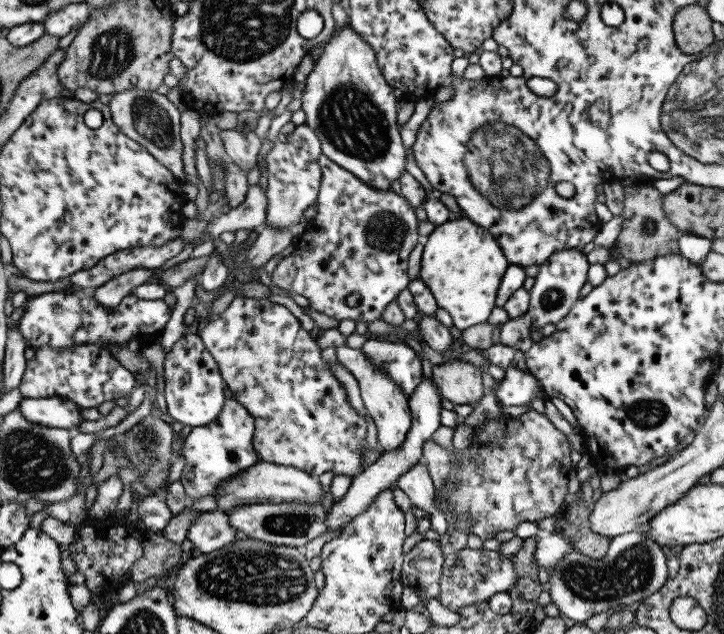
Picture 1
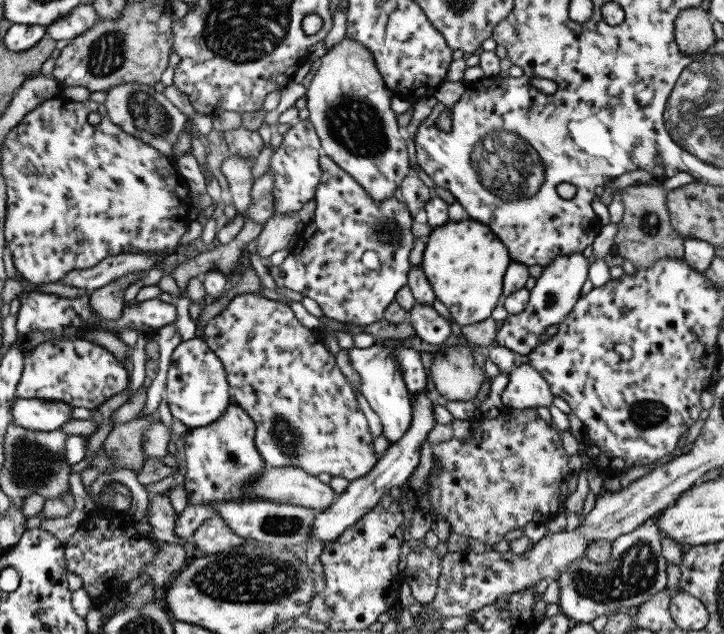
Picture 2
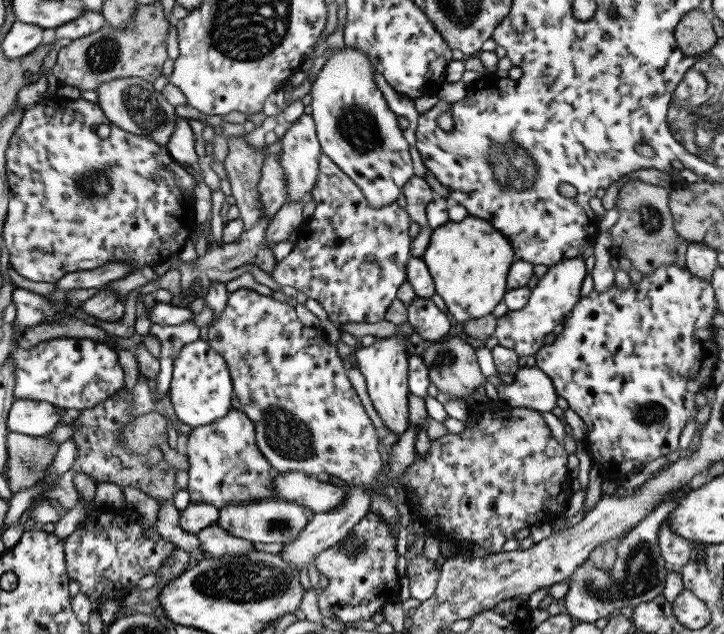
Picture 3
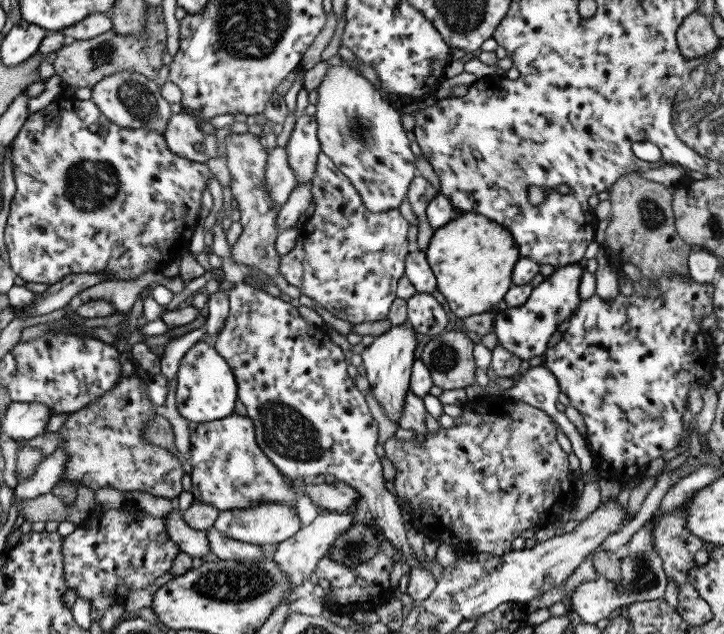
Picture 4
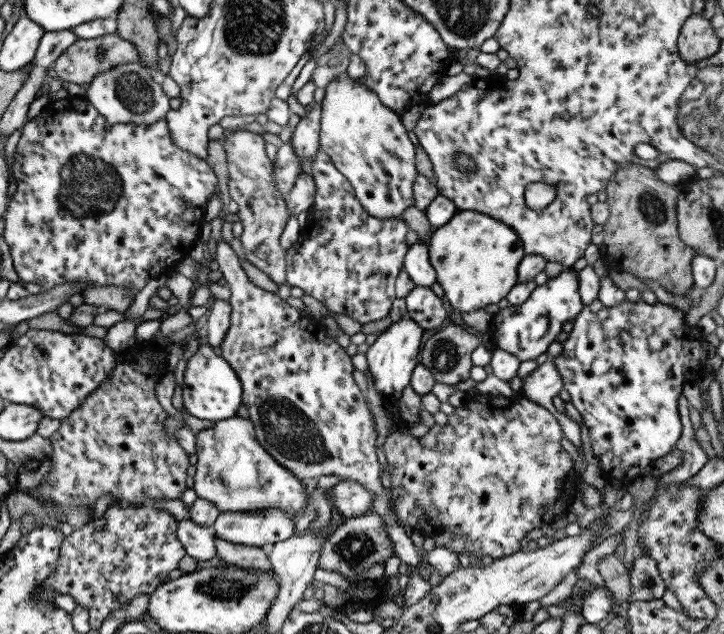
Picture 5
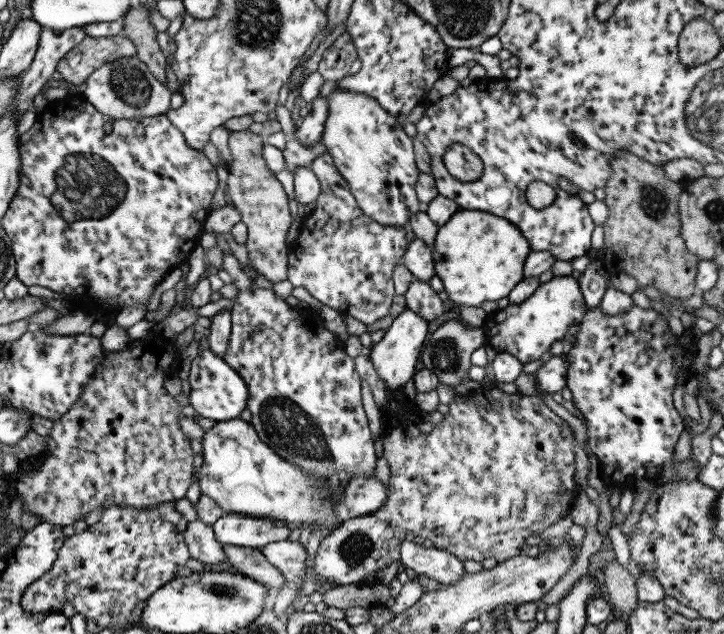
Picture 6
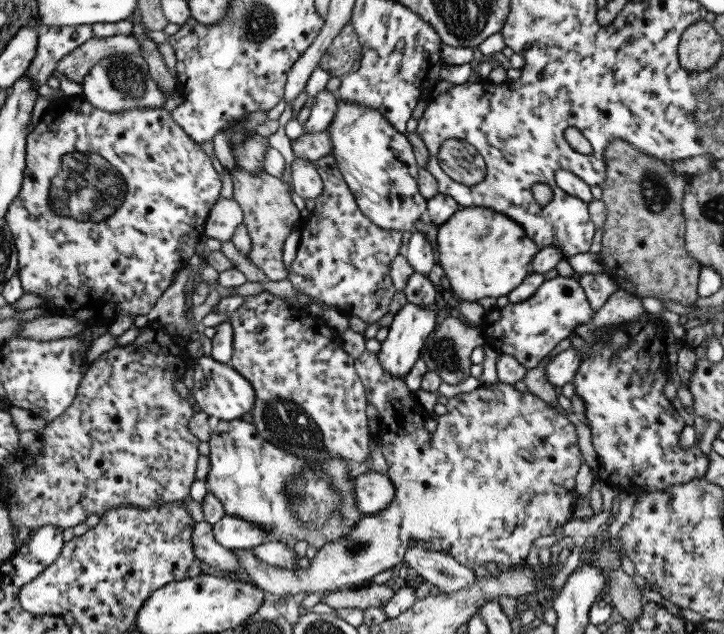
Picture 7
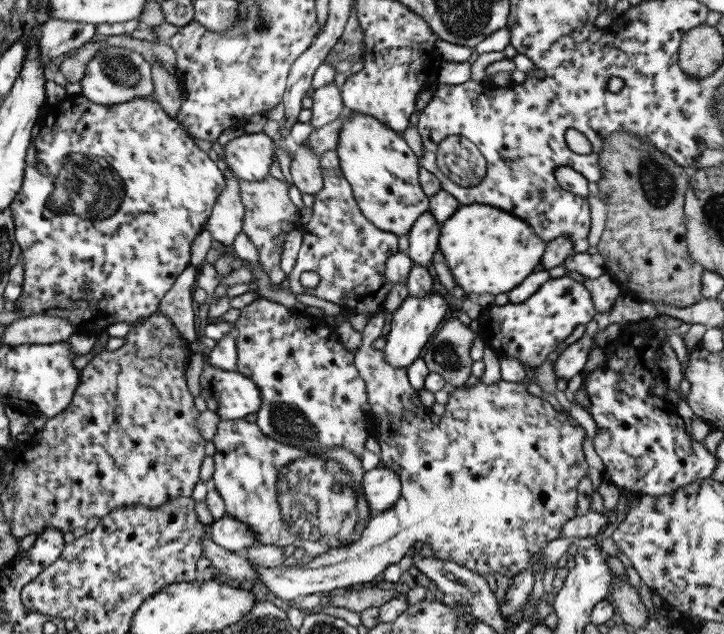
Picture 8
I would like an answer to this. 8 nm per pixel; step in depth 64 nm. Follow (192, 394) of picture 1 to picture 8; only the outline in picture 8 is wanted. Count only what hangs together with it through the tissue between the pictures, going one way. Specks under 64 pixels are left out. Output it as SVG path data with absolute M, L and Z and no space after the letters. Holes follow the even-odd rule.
M206 362L200 375L200 398L205 401L208 410L214 410L221 419L226 420L244 419L248 414L258 412L260 406L262 406L260 389L258 389L254 380L237 370L228 372L228 370L214 368L210 362Z

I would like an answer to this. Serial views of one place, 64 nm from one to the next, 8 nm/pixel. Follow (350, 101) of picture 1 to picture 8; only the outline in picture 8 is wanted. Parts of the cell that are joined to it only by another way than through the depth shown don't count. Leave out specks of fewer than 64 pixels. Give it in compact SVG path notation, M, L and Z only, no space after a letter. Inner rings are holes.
M348 110L342 115L344 115L344 126L342 126L342 132L340 132L336 152L343 176L351 184L354 198L361 213L374 226L384 232L392 232L399 237L408 234L420 215L428 211L430 202L430 197L424 193L420 186L418 157L399 133L388 128L378 118L352 113Z

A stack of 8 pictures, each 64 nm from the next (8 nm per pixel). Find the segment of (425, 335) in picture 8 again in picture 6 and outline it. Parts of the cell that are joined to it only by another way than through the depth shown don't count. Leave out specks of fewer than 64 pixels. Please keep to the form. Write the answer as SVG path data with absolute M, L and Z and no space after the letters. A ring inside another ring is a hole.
M406 307L393 320L392 325L386 330L381 341L374 344L371 350L367 350L366 353L370 354L370 359L372 359L378 375L380 375L380 379L388 387L392 387L392 389L403 387L413 378L419 364L420 350L422 350L428 332L430 332L430 321L420 317L416 312Z

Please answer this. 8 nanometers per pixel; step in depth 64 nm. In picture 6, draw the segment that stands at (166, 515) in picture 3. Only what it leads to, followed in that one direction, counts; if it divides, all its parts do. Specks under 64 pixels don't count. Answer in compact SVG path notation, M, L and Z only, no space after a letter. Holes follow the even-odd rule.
M201 521L189 522L185 532L185 542L191 558L205 564L224 564L227 555L216 541L213 526Z

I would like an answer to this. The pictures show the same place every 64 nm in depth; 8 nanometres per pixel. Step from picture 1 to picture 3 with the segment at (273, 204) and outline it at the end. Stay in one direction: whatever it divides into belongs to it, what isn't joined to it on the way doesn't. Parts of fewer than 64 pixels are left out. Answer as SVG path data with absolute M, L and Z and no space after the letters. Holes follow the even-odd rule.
M303 114L296 121L291 123L286 134L281 138L282 151L279 162L284 168L288 187L286 201L300 201L306 193L311 194L312 187L316 185L319 172L319 158L322 154L320 141L317 137L316 127L312 115Z

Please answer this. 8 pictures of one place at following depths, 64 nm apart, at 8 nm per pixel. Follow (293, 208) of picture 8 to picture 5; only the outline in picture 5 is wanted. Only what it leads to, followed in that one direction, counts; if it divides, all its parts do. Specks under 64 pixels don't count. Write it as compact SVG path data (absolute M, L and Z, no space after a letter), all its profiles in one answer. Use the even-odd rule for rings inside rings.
M245 128L227 133L224 148L227 156L228 193L233 208L243 223L240 241L244 247L245 257L270 277L276 284L288 284L286 276L286 251L280 245L280 236L288 221L285 197L276 187L273 164L266 155L266 142L262 135L247 131Z

